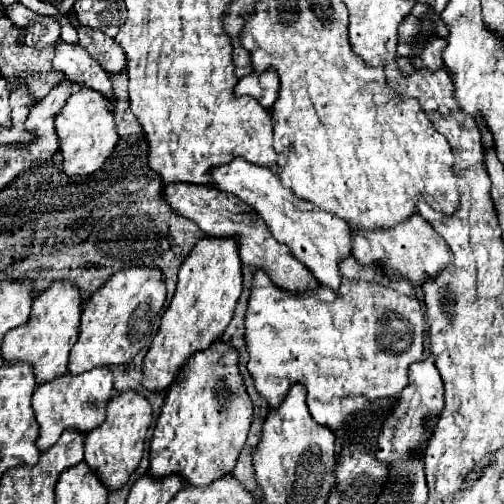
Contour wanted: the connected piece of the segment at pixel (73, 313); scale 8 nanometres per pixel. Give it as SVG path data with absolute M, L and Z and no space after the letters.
M58 280L52 282L40 296L34 298L32 314L26 324L10 330L4 336L2 356L4 360L26 360L34 366L34 374L38 384L56 378L68 370L68 354L76 344L80 330L80 314L82 314L82 298L78 286L74 282Z

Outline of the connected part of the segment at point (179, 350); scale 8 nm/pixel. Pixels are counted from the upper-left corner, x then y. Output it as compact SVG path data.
M204 236L194 250L186 256L186 262L182 262L178 272L178 286L174 292L174 298L170 306L166 308L162 320L160 320L160 332L156 332L152 346L144 358L144 376L142 386L148 390L166 390L180 374L182 364L194 354L194 350L204 350L210 346L210 342L218 340L232 320L236 302L242 294L242 262L238 254L238 238L210 238Z

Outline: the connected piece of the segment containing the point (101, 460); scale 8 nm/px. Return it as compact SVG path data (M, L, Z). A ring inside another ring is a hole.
M126 390L108 400L106 420L86 434L84 462L98 474L98 478L102 478L102 482L110 490L122 488L128 482L130 474L138 468L150 422L152 422L150 402L142 394Z

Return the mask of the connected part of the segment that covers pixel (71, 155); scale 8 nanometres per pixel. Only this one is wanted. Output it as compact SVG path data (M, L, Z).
M80 88L68 98L66 106L56 116L56 134L60 142L60 152L64 156L64 172L68 176L92 174L112 154L118 142L114 108L116 108L116 96L106 98L104 94L98 94L98 90L90 88Z

